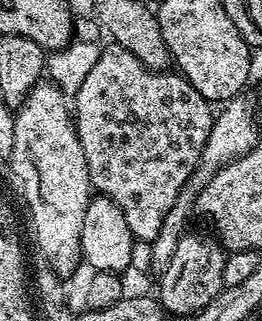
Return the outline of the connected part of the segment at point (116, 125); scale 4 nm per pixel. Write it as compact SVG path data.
M109 42L107 46L103 48L101 56L95 62L94 69L91 69L90 73L87 74L82 87L74 94L76 136L82 145L82 153L86 153L86 165L90 173L93 192L99 193L105 199L114 201L114 205L118 205L118 209L122 209L122 213L126 217L126 225L130 225L133 240L141 243L151 243L154 237L158 237L158 229L162 229L162 221L165 220L166 213L169 212L175 198L178 197L179 190L188 183L189 177L200 165L202 149L210 137L214 107L209 100L202 97L202 93L198 93L198 89L194 89L194 85L190 85L187 77L179 73L173 73L171 70L151 71L142 65L142 61L138 61L138 57L134 57L134 53L130 53L130 49L113 42Z

